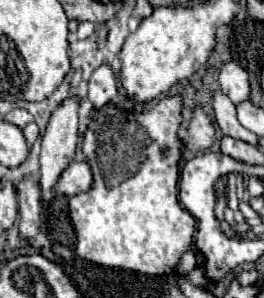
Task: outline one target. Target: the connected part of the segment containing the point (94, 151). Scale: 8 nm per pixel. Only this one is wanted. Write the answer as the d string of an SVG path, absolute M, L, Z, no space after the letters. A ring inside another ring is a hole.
M164 98L160 100L150 112L142 112L142 114L130 114L130 112L122 112L116 110L114 106L104 106L102 110L94 110L92 112L92 120L88 124L86 136L84 136L84 154L86 160L90 162L92 170L94 170L94 188L90 188L84 194L76 194L70 198L70 216L72 216L72 224L76 230L76 254L88 262L100 264L100 266L108 266L108 268L124 268L124 270L134 270L140 274L150 274L150 276L162 276L162 274L174 274L176 272L176 264L182 252L190 250L192 240L194 240L194 230L196 230L196 222L194 218L180 206L178 202L178 162L180 162L180 140L178 140L178 128L182 124L182 102L180 98ZM162 148L168 148L168 154L162 154Z

